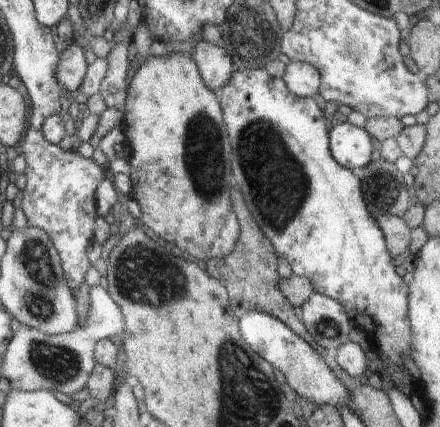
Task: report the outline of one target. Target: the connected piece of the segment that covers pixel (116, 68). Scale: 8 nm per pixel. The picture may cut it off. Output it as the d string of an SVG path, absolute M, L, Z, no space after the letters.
M126 23L123 28L114 31L114 34L113 48L106 58L107 75L101 84L99 94L106 107L115 107L122 112L126 102L126 77L131 62L128 47L134 31Z

